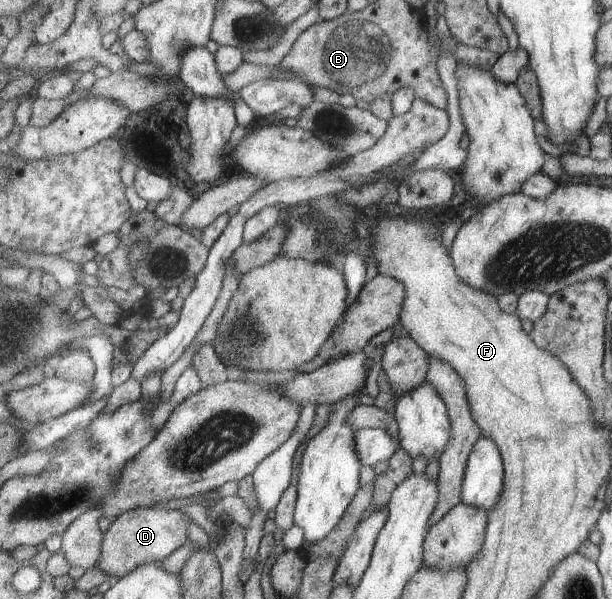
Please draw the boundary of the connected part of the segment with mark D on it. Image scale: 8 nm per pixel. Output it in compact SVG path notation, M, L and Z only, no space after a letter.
M144 507L125 512L106 531L98 566L105 573L108 573L113 581L125 577L140 565L151 562L161 563L173 552L176 552L176 549L183 547L188 542L188 526L190 526L190 516L187 516L180 509L166 510L158 507Z

